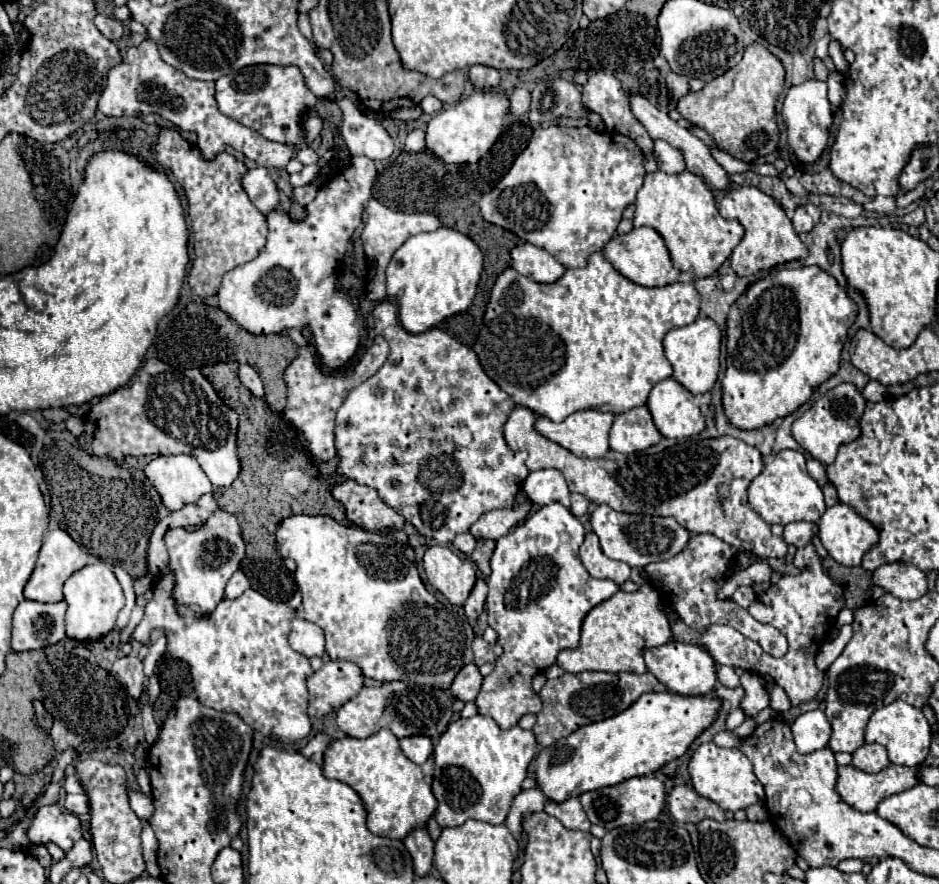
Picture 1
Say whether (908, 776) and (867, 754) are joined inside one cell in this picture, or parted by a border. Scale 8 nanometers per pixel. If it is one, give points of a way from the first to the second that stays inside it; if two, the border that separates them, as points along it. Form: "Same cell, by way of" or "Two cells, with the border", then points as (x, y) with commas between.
Two cells, with the border (851, 764), (854, 769), (858, 769), (858, 771), (871, 774), (880, 773), (882, 769), (885, 769), (886, 767), (888, 767), (888, 765), (891, 764)

